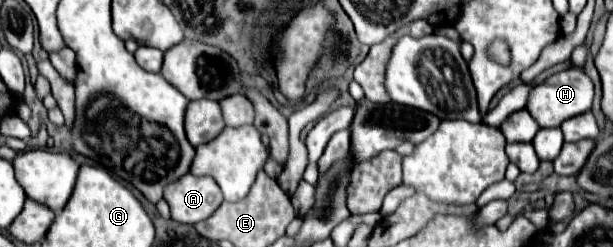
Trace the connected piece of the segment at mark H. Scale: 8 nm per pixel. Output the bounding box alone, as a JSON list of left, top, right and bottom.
[525,68,593,128]

